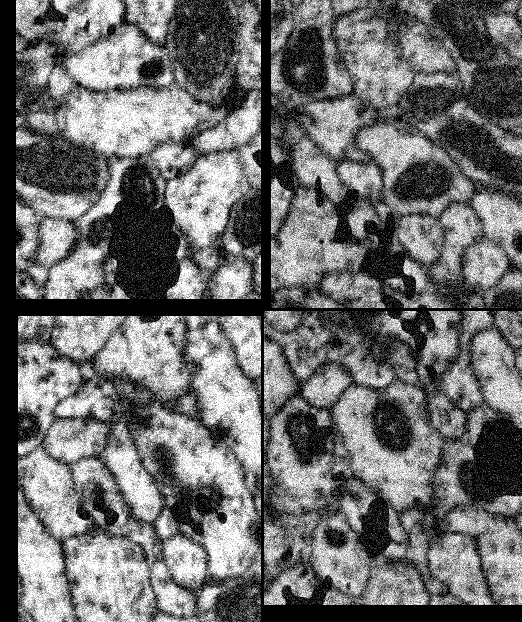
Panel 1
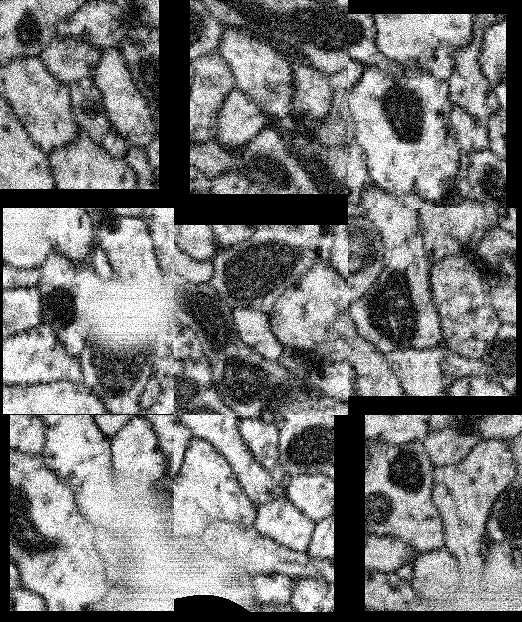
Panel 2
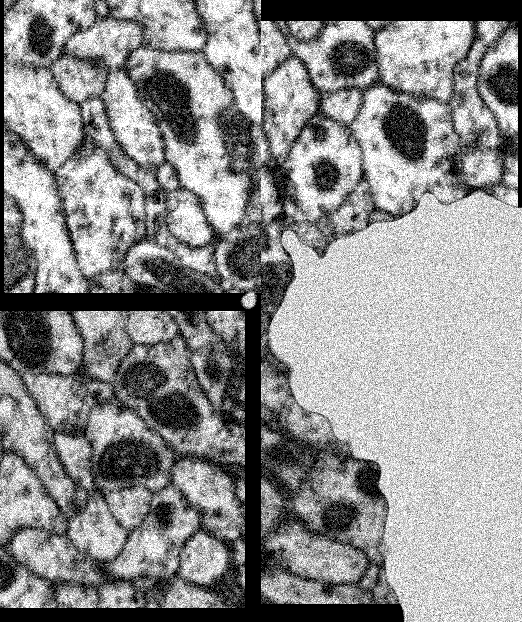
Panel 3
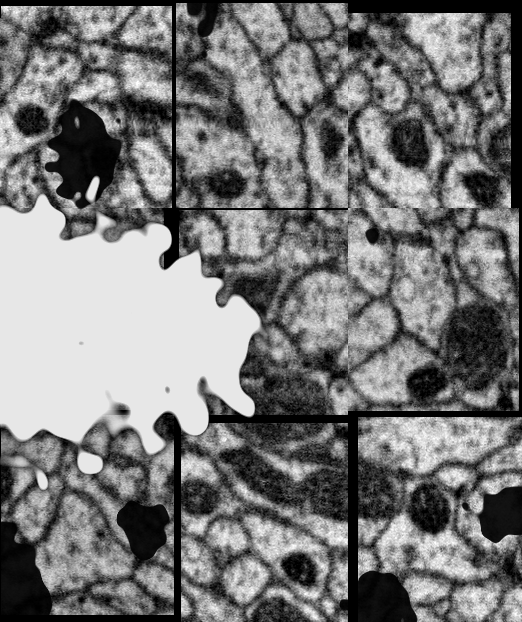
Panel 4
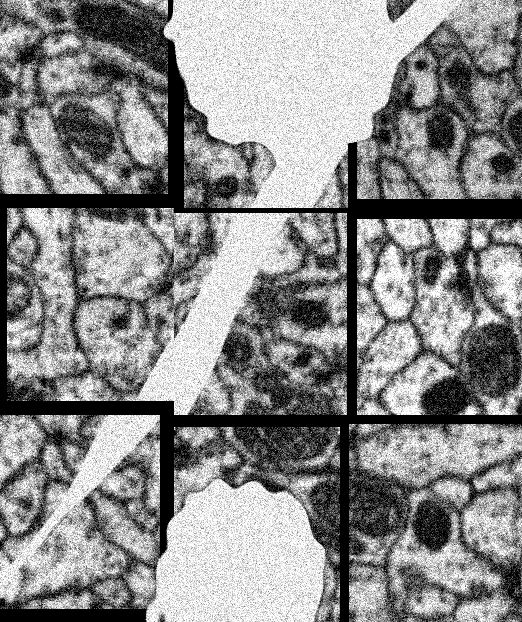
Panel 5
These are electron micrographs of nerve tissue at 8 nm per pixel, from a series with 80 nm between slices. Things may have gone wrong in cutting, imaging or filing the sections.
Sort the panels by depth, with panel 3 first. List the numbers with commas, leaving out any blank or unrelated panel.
3, 2, 1, 4, 5

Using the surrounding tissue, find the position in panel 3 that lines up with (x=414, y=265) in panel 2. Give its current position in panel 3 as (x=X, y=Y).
(x=68, y=281)

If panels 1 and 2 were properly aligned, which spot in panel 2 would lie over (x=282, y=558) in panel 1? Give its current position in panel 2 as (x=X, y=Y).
(x=304, y=247)

